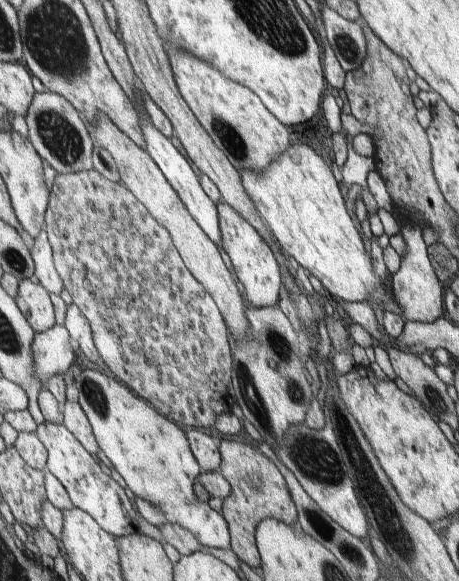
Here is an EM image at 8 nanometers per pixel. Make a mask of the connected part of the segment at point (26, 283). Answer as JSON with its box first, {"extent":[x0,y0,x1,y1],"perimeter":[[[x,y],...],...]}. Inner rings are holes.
{"extent":[16,279,57,334],"perimeter":[[[30,279],[21,281],[16,301],[36,334],[42,334],[57,325],[52,297],[40,283]]]}

